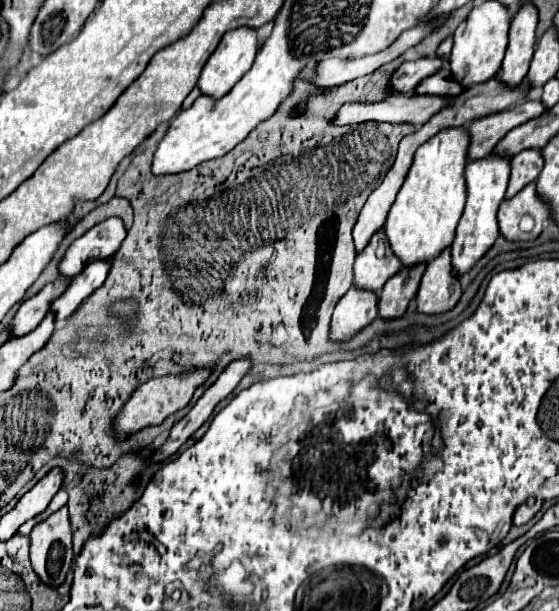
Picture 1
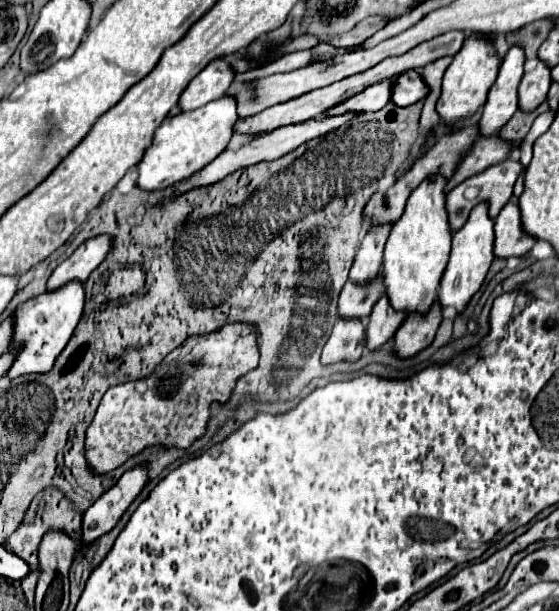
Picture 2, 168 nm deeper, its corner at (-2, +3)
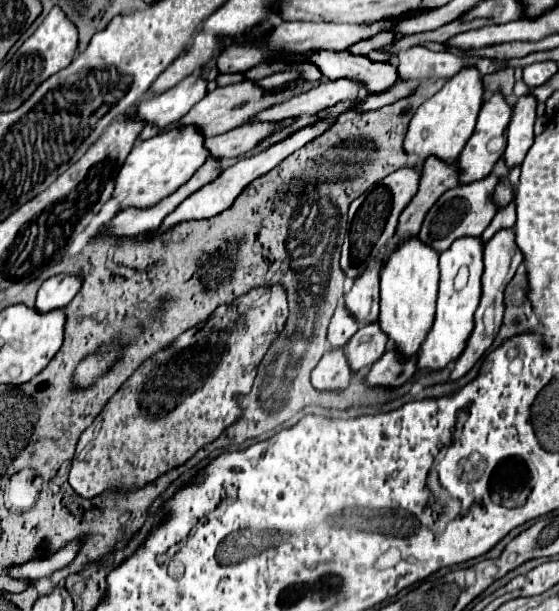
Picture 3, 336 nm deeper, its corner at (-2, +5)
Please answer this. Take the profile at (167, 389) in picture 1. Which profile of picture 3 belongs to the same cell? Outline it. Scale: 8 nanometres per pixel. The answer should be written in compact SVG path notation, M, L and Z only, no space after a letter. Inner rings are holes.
M281 286L253 288L233 306L221 306L207 322L147 358L81 434L69 472L73 490L93 498L107 488L145 486L213 442L239 418L235 398L251 390L257 366L287 314Z

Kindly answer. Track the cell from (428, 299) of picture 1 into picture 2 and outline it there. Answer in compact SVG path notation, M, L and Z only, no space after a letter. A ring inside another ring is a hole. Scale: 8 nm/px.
M435 302L427 316L409 314L395 334L393 354L401 360L413 358L417 352L431 346L441 322L441 306Z

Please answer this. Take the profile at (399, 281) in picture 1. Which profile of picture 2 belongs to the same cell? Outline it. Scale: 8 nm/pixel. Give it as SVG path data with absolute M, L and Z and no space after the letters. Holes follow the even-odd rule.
M381 296L377 300L377 304L373 306L369 324L365 328L365 342L367 342L365 348L367 350L381 348L389 338L393 338L393 334L397 332L397 328L401 326L403 320L405 320L405 314L393 310L389 300L385 296Z

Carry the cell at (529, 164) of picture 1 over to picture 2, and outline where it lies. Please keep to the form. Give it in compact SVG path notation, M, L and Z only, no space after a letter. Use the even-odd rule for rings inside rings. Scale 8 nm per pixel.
M507 158L507 160L499 162L499 164L489 166L485 172L469 178L469 180L465 180L465 182L461 182L457 188L453 188L453 190L447 194L447 198L445 198L445 210L447 210L447 216L449 216L451 232L457 232L457 230L465 224L465 220L469 218L469 212L471 212L477 204L481 204L481 202L487 204L487 208L489 208L489 218L495 218L495 216L499 214L499 210L509 202L509 198L511 198L511 194L513 194L513 184L515 184L515 180L517 180L517 176L519 176L521 172L523 172L523 166L521 166L519 162Z

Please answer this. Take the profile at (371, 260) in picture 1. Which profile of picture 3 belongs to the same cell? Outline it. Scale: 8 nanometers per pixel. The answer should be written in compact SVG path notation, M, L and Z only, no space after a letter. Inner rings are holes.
M341 302L331 318L331 324L329 324L329 332L327 332L327 338L331 342L333 348L339 348L339 346L345 346L349 342L349 338L359 330L359 324L357 324L357 318L345 308L345 304Z

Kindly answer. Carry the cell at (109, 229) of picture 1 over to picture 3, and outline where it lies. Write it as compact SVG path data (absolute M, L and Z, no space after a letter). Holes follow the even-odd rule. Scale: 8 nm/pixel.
M57 274L43 282L37 294L37 310L49 312L55 308L65 308L71 298L81 290L81 276L79 274Z

